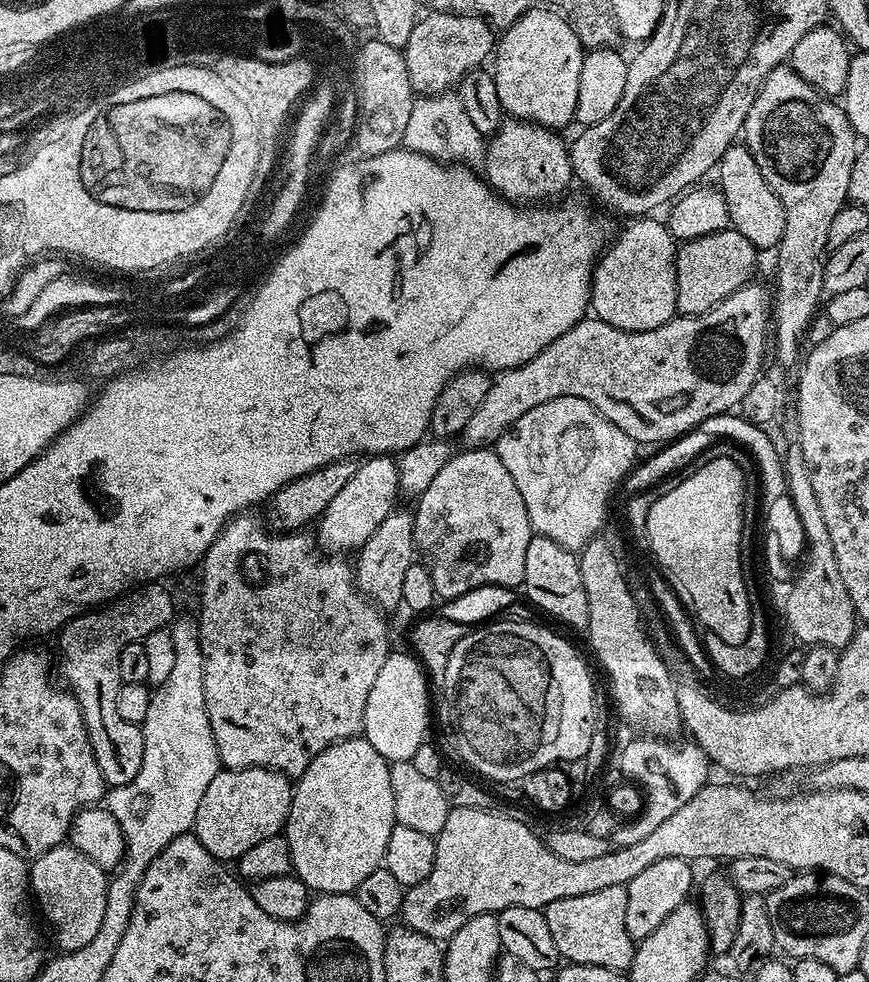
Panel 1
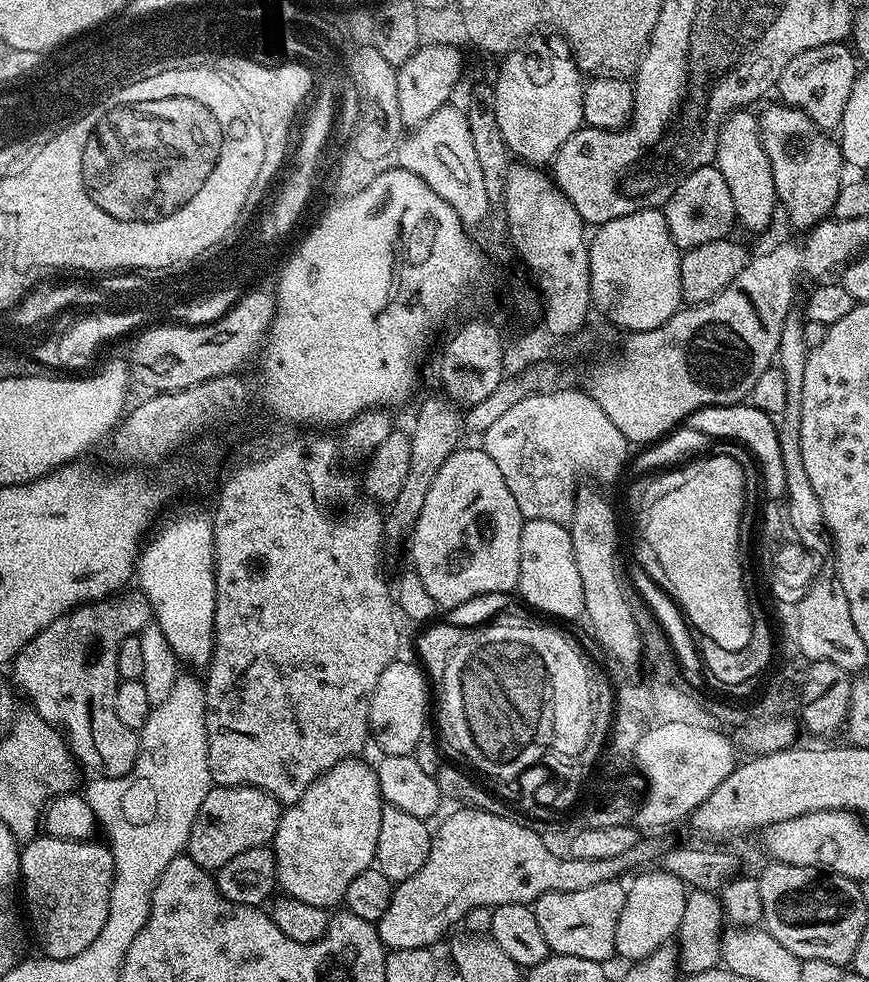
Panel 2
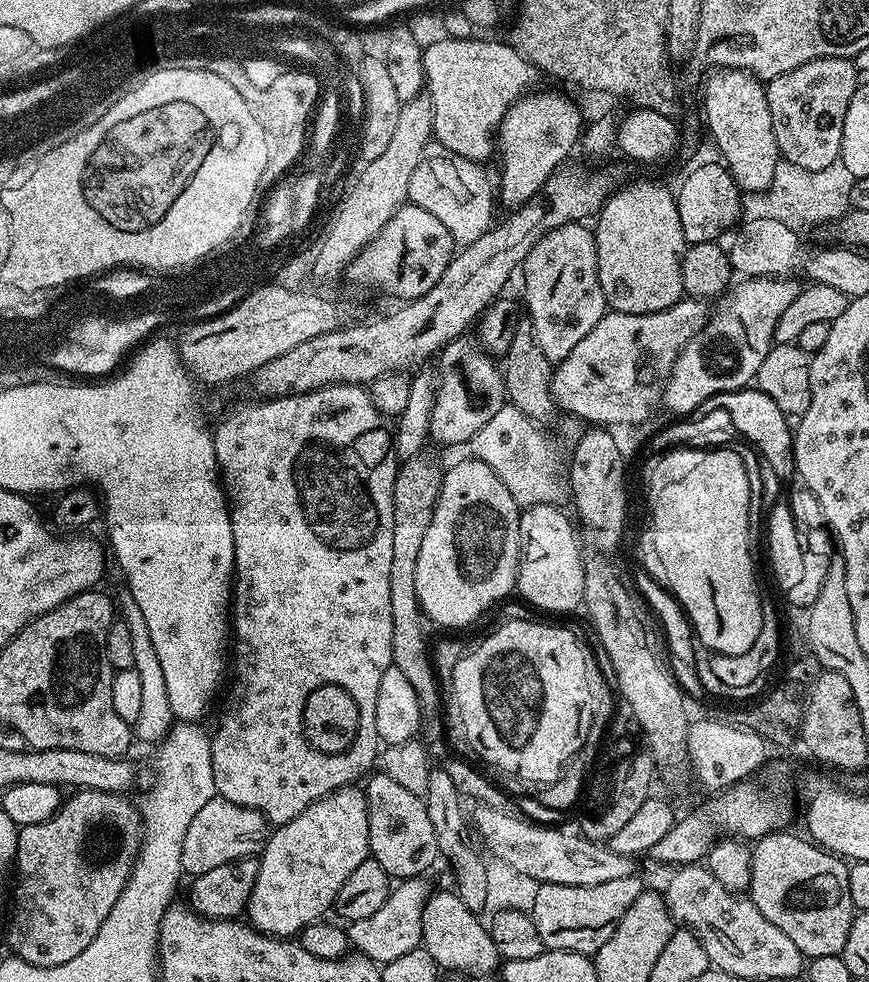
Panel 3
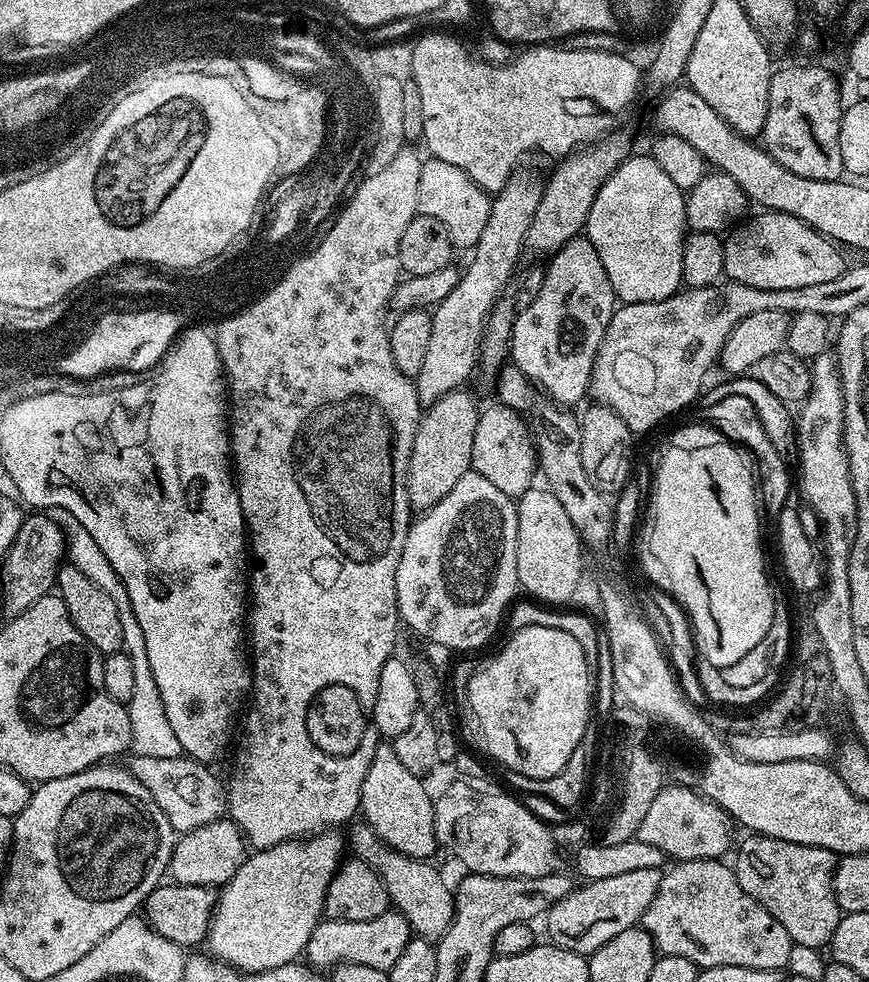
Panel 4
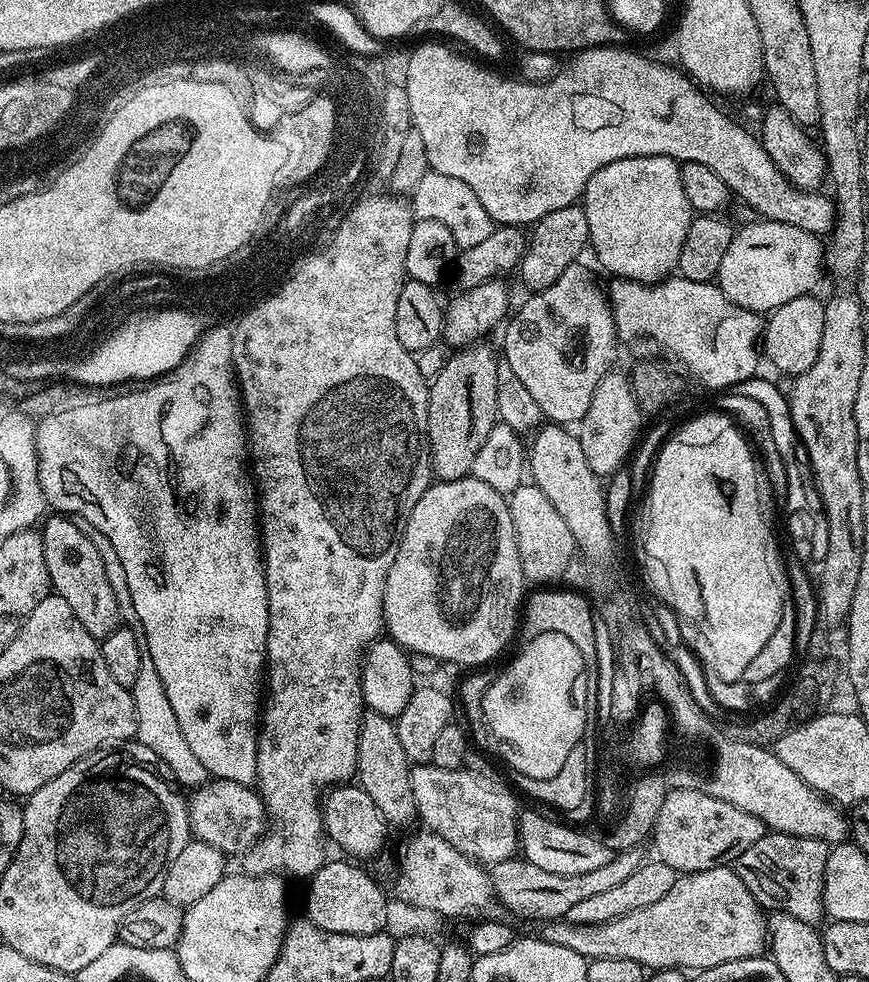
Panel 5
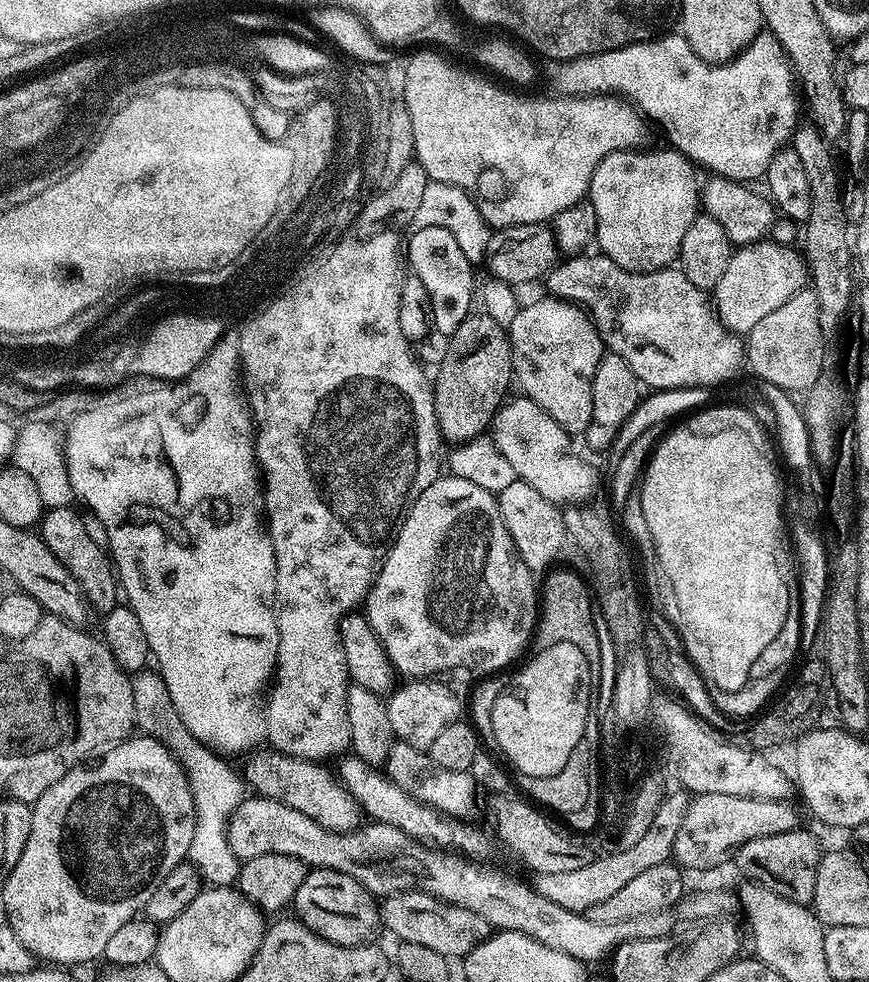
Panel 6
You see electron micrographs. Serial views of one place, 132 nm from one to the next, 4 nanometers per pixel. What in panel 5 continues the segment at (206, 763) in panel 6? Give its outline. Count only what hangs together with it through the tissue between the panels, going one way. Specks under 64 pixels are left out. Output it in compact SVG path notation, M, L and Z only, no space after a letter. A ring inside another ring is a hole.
M138 635L138 651L142 654L142 670L138 670L138 678L130 689L136 715L135 739L142 746L150 746L154 754L158 754L160 764L168 767L176 775L175 783L199 786L209 779L208 772L198 762L198 758L190 751L186 738L182 738L182 729L178 726L178 718L174 718L174 709L170 707L170 698L166 698L166 690L162 687L162 678L158 678L158 670L154 670L154 658L150 658L150 650L146 646L144 635Z

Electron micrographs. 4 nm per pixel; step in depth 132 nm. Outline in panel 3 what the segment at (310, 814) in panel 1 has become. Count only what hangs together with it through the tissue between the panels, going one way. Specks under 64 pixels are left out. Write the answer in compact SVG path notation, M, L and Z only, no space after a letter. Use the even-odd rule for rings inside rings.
M356 786L347 788L339 788L336 792L332 792L329 796L323 796L320 800L315 800L310 806L306 806L306 810L302 810L302 814L298 814L298 818L294 818L290 822L279 825L269 835L268 845L265 846L263 852L259 853L258 859L260 869L258 870L258 882L254 882L254 890L248 899L248 907L246 909L247 919L252 927L259 928L262 932L267 932L270 936L278 936L281 938L292 938L300 933L306 925L315 924L317 920L325 915L324 911L331 909L336 903L336 895L338 890L342 890L342 882L346 882L346 878L350 878L350 874L354 874L354 870L358 870L358 866L362 866L364 860L369 859L370 853L370 822L368 821L368 803L364 797L364 792Z

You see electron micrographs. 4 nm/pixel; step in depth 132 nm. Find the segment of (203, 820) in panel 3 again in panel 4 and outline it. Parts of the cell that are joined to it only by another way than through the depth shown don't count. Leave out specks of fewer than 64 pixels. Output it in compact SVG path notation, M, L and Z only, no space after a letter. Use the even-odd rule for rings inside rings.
M221 818L206 826L198 826L198 830L185 832L177 839L168 863L168 872L178 884L219 889L232 880L242 866L246 858L244 848L246 841L239 826L232 823L231 819Z

